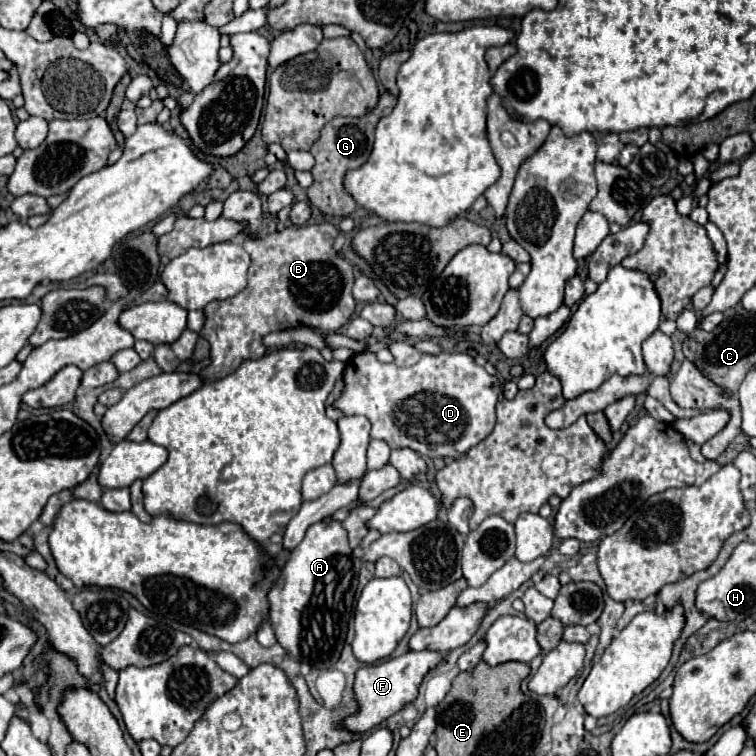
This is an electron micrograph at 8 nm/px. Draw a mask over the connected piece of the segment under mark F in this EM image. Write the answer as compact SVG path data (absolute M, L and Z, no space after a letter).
M408 651L406 655L388 659L380 665L366 665L358 669L356 681L354 681L354 693L360 703L360 713L354 717L348 717L344 721L344 727L354 733L364 733L376 725L380 725L390 715L398 713L406 703L412 703L418 697L418 687L424 679L424 675L440 665L444 661L444 653L440 651Z

